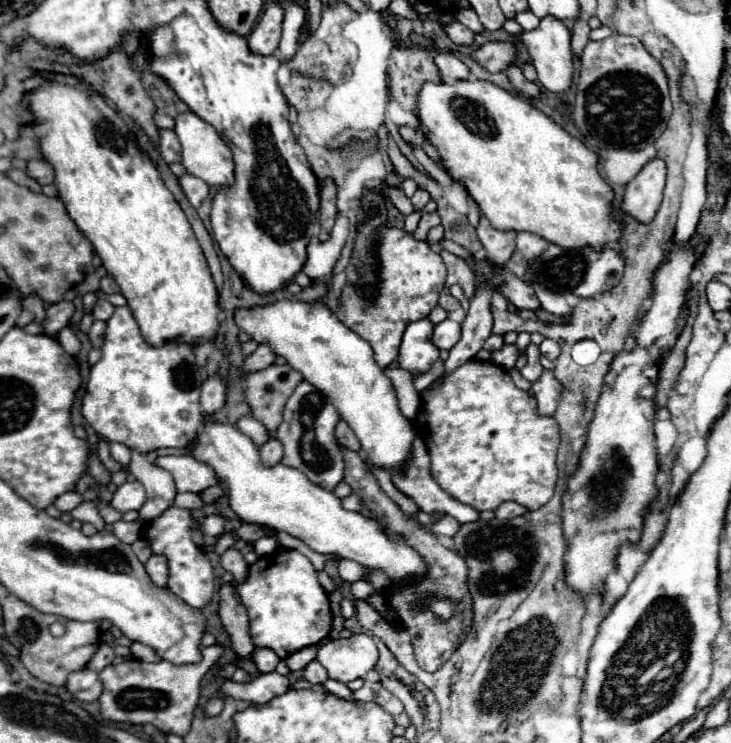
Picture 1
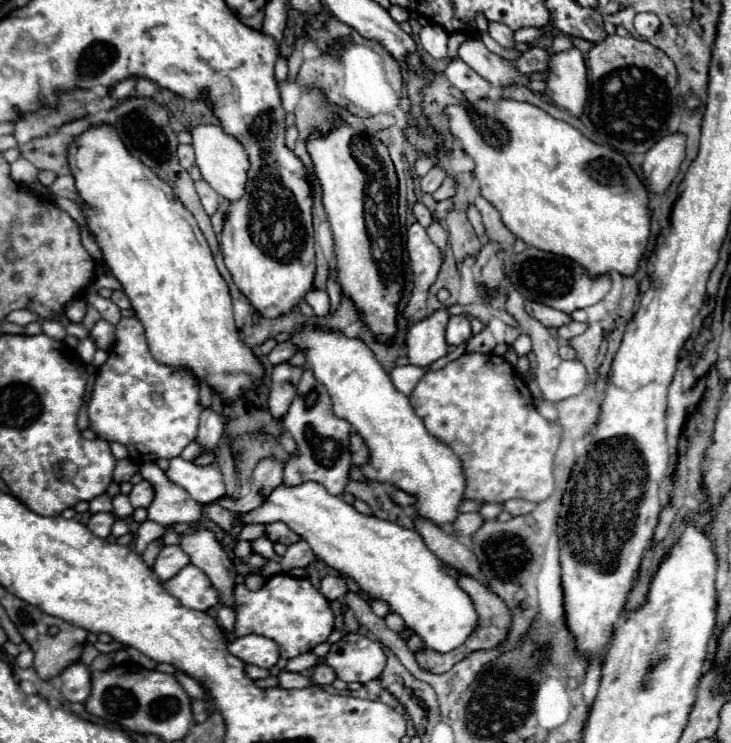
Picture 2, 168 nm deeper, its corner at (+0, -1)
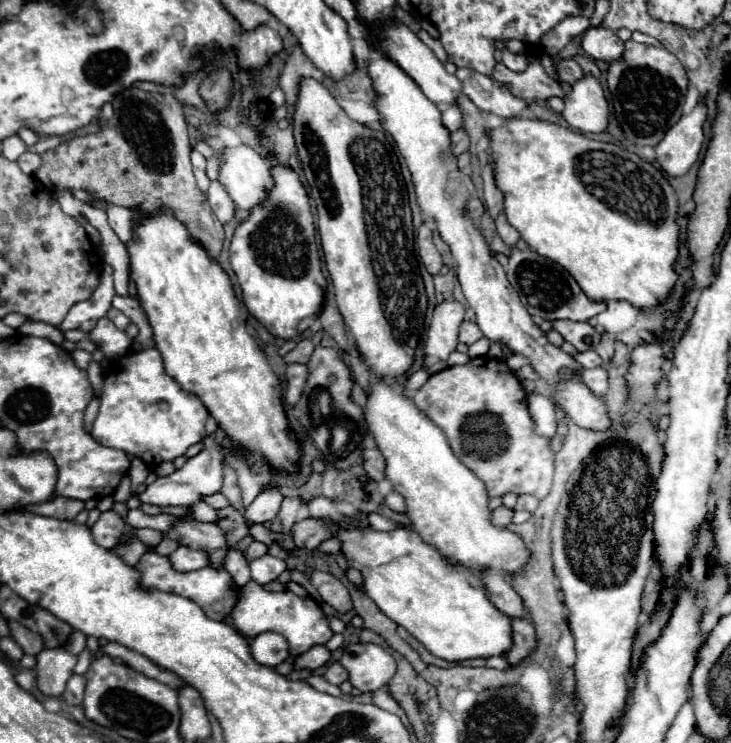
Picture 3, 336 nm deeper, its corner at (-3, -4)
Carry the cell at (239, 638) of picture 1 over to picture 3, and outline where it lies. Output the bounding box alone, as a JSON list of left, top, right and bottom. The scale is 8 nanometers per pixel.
[166,520,228,568]

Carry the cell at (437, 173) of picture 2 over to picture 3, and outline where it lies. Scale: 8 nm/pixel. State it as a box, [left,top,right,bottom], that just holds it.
[450,128,468,156]

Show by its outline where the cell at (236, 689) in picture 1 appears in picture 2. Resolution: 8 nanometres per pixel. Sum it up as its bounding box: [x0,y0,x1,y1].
[279,671,313,689]

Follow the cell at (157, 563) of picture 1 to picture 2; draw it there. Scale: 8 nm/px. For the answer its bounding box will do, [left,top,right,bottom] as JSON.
[153,545,189,581]

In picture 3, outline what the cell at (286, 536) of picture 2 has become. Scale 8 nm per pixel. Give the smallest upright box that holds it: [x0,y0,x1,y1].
[292,518,334,550]

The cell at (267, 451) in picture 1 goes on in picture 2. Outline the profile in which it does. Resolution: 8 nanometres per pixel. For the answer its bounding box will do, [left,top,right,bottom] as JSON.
[217,459,283,513]

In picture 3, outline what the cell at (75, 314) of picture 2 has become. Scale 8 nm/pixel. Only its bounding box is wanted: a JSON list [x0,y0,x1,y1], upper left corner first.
[60,266,116,332]

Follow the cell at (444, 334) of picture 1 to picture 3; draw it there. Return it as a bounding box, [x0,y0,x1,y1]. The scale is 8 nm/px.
[458,320,482,344]

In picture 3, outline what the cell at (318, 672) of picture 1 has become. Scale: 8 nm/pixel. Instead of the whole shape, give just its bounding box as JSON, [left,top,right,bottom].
[324,664,348,684]

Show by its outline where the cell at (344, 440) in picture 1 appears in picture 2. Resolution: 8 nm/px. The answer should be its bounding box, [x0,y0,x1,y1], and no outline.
[351,433,369,467]

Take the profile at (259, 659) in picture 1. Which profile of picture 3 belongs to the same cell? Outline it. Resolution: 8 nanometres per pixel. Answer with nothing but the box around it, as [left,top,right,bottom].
[250,632,288,668]

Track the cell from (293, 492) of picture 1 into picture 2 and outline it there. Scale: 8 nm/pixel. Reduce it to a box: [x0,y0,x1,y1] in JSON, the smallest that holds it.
[243,483,479,653]

